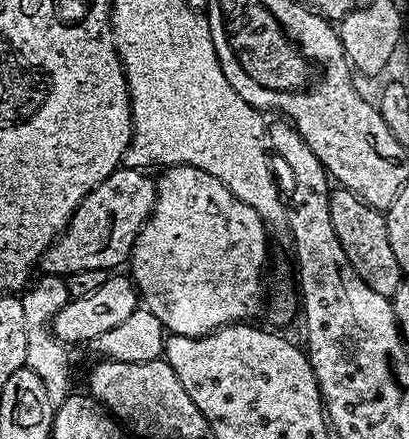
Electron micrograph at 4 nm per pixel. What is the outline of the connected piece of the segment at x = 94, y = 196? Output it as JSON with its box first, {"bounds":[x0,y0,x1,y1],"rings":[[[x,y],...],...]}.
{"bounds":[42,165,155,277],"rings":[[[122,165],[109,173],[109,177],[77,205],[69,225],[43,254],[42,270],[66,277],[85,269],[110,272],[122,268],[119,266],[130,260],[135,238],[155,204],[155,179],[147,175],[150,174],[146,170]]]}

